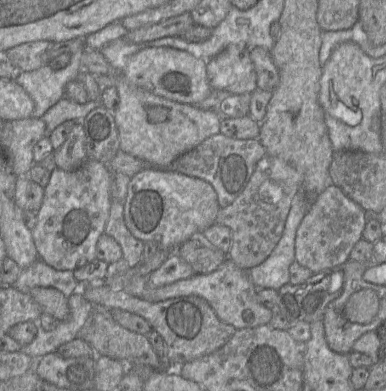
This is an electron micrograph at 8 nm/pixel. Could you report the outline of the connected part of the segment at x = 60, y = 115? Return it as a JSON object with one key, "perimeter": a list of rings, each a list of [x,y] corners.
{"perimeter":[[[66,97],[61,98],[41,117],[46,125],[46,135],[49,136],[55,128],[68,120],[75,120],[83,124],[89,112],[101,105],[101,99],[89,100],[85,104],[79,104]]]}

